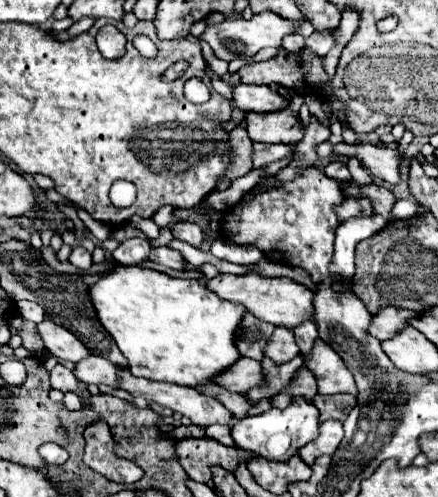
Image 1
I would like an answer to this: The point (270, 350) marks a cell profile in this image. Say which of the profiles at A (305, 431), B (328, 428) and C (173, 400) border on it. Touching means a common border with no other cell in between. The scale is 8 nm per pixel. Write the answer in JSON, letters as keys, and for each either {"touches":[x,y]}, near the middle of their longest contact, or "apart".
{"A":"apart","B":"apart","C":"apart"}

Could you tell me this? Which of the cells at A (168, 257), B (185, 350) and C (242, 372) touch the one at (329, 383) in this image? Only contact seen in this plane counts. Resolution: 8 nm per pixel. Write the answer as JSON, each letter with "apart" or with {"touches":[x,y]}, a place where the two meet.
{"A":"apart","B":"apart","C":"apart"}

